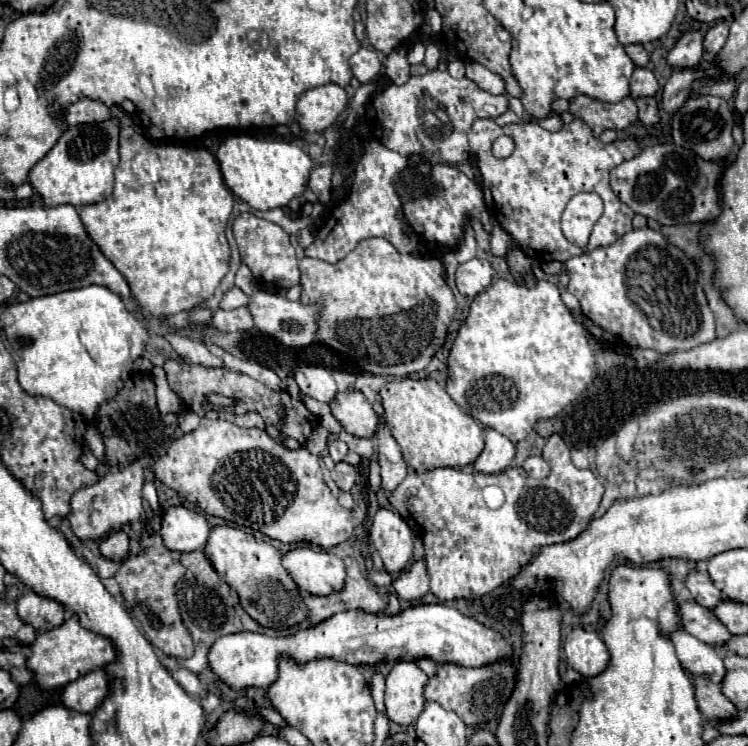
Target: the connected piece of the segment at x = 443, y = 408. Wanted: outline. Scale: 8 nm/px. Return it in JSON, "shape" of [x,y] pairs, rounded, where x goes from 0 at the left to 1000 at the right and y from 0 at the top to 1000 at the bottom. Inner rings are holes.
{"shape":[[[580,508],[519,511],[511,524],[511,543],[521,578],[537,599],[540,618],[559,634],[583,626],[620,626],[636,618],[647,602],[647,575],[620,554],[596,521]]]}

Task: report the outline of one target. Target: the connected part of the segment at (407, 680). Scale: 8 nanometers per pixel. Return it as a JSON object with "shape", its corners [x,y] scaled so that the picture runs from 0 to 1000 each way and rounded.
{"shape":[[[535,886],[516,908],[516,961],[537,975],[551,972],[561,953],[567,953],[567,918],[572,908],[559,897],[556,889]]]}

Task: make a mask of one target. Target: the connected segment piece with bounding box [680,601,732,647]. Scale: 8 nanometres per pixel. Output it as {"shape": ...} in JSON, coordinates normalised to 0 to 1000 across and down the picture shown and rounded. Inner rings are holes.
{"shape":[[[928,806],[909,808],[909,838],[930,857],[952,865],[965,865],[979,849],[955,827],[955,822]]]}

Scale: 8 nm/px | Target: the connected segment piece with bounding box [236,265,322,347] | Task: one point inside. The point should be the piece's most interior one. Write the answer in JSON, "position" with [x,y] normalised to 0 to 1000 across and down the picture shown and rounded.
{"position":[393,433]}

